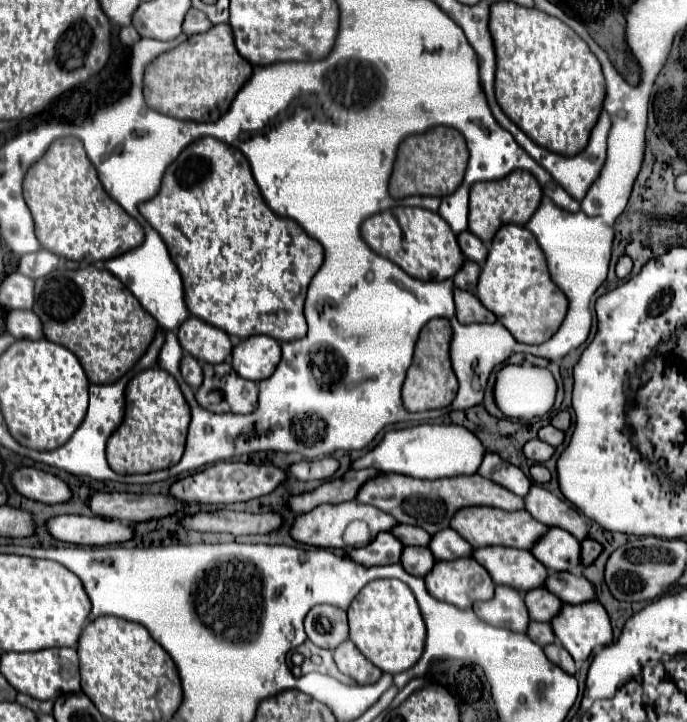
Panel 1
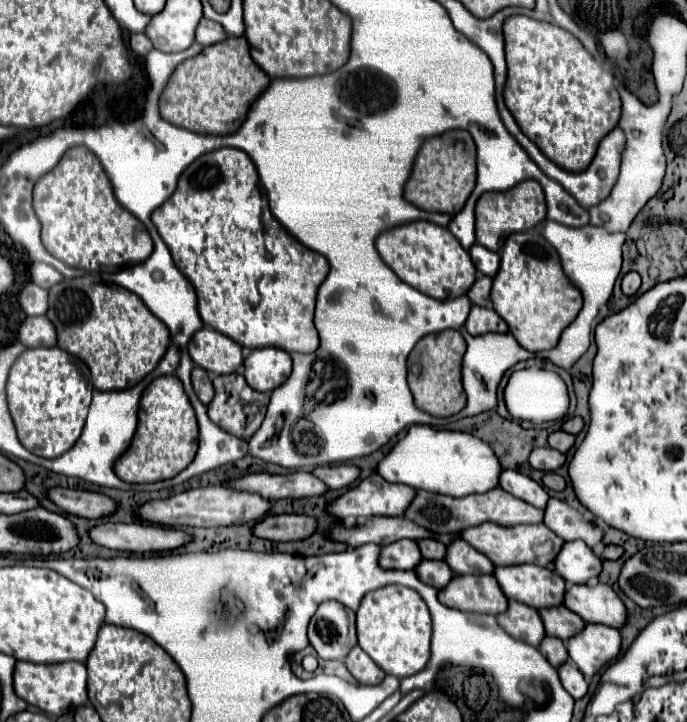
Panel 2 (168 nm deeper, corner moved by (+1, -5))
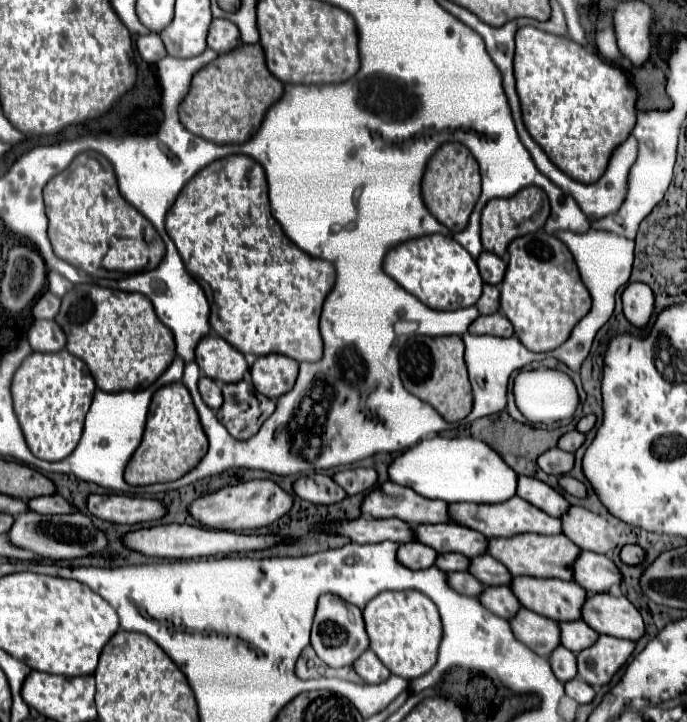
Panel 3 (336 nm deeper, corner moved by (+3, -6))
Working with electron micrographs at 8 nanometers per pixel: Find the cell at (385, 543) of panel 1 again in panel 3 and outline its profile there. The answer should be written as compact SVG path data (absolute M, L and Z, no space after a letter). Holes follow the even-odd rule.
M418 541L402 543L398 547L398 563L408 569L428 569L434 565L434 555L438 555L432 547L426 547Z

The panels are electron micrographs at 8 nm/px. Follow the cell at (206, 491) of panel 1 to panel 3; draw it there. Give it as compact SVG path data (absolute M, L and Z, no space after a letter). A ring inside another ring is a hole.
M318 473L296 479L292 489L300 499L306 499L316 505L332 505L346 497L346 491L342 491L342 487L338 487L328 475Z

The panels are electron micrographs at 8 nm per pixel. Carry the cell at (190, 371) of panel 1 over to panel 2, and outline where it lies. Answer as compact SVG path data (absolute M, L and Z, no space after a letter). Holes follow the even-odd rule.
M196 366L192 370L192 386L194 386L196 396L200 398L200 402L208 406L212 402L212 398L214 398L214 386L212 386L212 380L210 380L208 372Z

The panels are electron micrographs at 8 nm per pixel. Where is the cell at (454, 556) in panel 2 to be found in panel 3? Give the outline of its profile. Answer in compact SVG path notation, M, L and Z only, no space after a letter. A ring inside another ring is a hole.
M486 553L470 559L468 573L472 573L482 585L508 585L512 579L506 567L502 567L502 563L498 563Z

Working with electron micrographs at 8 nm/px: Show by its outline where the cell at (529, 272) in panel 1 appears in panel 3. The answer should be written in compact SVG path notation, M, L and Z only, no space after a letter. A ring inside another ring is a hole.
M538 229L536 233L516 237L508 247L508 255L506 275L500 283L500 309L514 325L514 335L534 353L560 347L592 305L572 253L560 239Z

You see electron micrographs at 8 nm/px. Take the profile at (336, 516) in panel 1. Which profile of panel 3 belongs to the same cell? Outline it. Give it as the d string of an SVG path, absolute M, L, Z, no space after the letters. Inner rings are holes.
M438 523L438 525L418 525L414 527L414 539L442 553L462 553L474 557L486 551L486 537L478 535L474 529L466 529L456 523Z

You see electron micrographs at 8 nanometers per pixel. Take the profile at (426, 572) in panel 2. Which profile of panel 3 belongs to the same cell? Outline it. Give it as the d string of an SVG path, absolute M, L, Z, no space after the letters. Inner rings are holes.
M452 571L452 573L446 573L446 577L448 577L448 585L460 595L476 597L478 591L482 591L482 585L478 585L478 581L468 571Z

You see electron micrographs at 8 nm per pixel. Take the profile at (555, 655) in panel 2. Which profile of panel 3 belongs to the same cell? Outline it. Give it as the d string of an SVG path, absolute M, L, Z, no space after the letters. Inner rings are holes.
M558 645L558 647L550 653L548 661L550 661L550 667L552 667L554 675L556 675L558 681L562 681L562 683L570 681L570 679L576 677L576 673L578 673L574 653L568 651L568 649L562 647L562 645Z

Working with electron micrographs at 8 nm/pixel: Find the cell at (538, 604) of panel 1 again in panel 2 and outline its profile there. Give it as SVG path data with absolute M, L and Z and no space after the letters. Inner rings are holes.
M566 606L544 608L544 610L540 610L540 616L542 616L542 622L546 626L546 634L560 638L564 642L568 638L576 636L586 626L586 622L578 614L568 610Z

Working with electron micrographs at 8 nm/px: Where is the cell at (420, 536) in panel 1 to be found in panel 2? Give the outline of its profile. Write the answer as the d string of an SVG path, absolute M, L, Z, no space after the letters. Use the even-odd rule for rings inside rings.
M418 540L418 546L420 546L420 552L424 558L428 560L444 560L444 554L446 554L446 546L438 540Z

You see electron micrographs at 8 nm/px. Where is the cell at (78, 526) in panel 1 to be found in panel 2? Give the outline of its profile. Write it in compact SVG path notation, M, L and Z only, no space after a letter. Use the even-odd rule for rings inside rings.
M100 524L92 528L90 538L106 548L122 552L166 552L192 542L192 536L182 530L144 526L144 524Z

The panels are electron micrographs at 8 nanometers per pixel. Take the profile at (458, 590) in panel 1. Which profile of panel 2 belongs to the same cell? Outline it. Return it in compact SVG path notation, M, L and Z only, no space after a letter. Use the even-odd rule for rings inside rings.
M490 574L482 576L454 576L452 582L440 590L440 602L458 608L484 614L502 614L508 608L508 598L504 596L498 580Z

